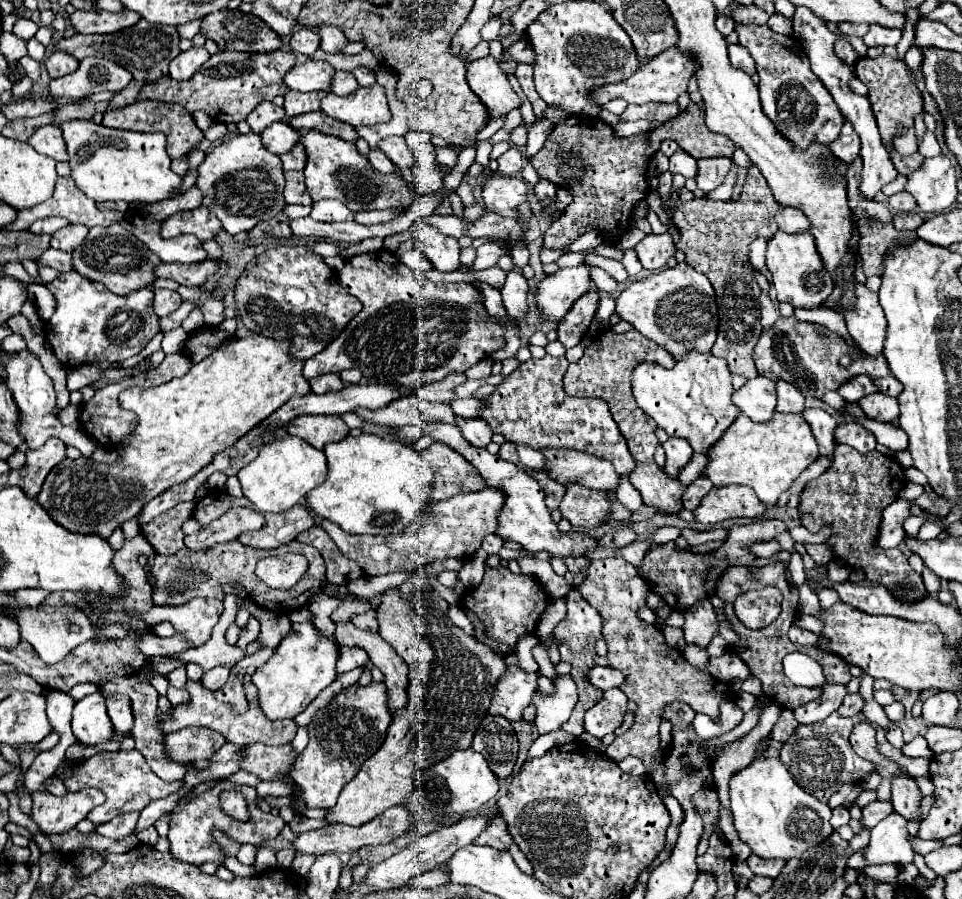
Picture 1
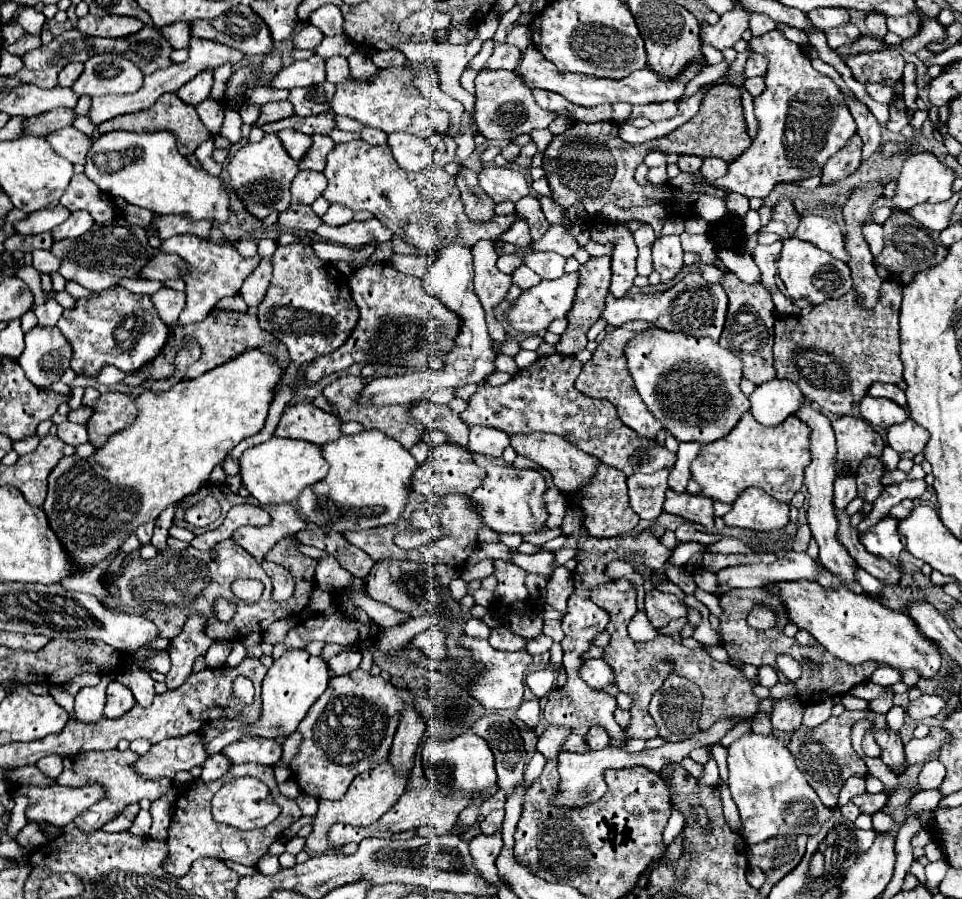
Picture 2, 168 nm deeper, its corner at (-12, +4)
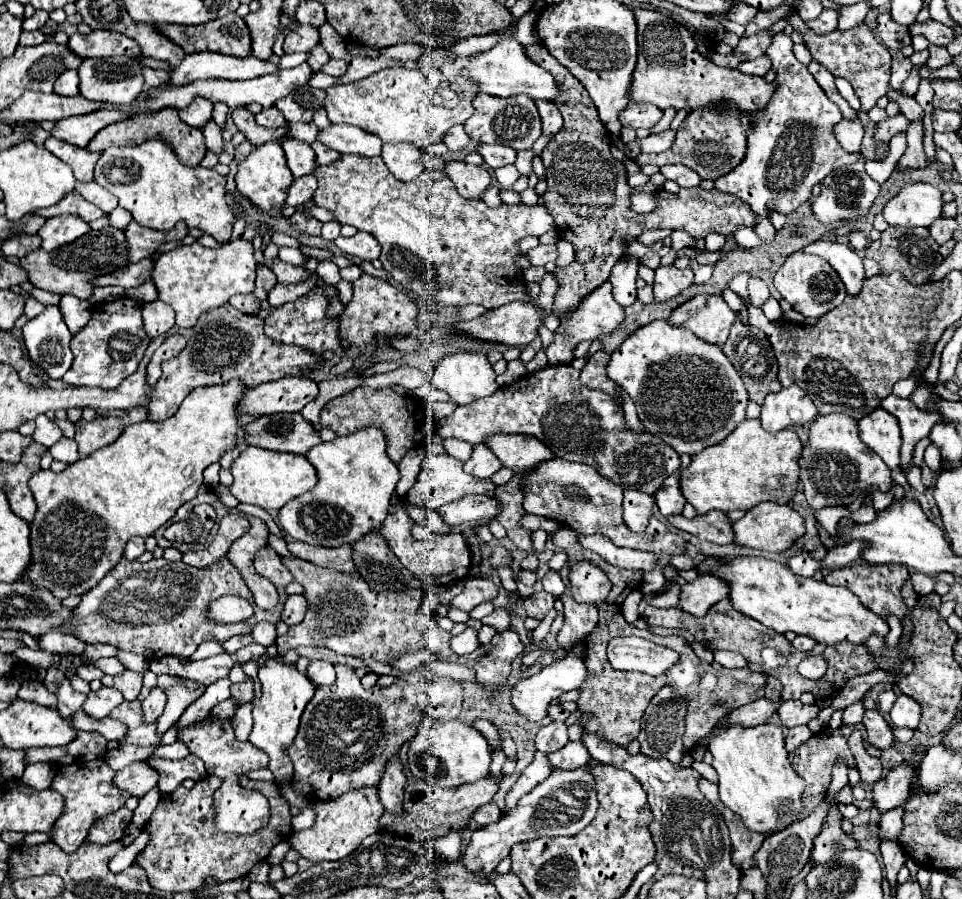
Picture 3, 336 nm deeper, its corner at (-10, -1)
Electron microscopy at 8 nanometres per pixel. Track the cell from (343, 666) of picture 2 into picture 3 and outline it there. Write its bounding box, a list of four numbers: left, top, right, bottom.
[307,660,335,686]

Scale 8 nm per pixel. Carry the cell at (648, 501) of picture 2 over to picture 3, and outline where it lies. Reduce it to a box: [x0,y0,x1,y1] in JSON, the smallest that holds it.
[623,490,655,532]

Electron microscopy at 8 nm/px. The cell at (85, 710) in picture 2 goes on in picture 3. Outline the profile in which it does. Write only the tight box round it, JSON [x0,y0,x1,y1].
[57,680,85,718]

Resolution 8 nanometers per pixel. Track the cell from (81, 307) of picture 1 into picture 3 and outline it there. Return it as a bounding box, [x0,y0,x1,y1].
[63,298,151,388]

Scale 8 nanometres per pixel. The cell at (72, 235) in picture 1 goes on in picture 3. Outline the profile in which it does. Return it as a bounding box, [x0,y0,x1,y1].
[39,216,89,250]

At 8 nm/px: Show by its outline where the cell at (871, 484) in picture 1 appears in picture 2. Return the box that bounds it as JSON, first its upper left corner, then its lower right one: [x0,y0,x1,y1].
[857,459,883,503]

